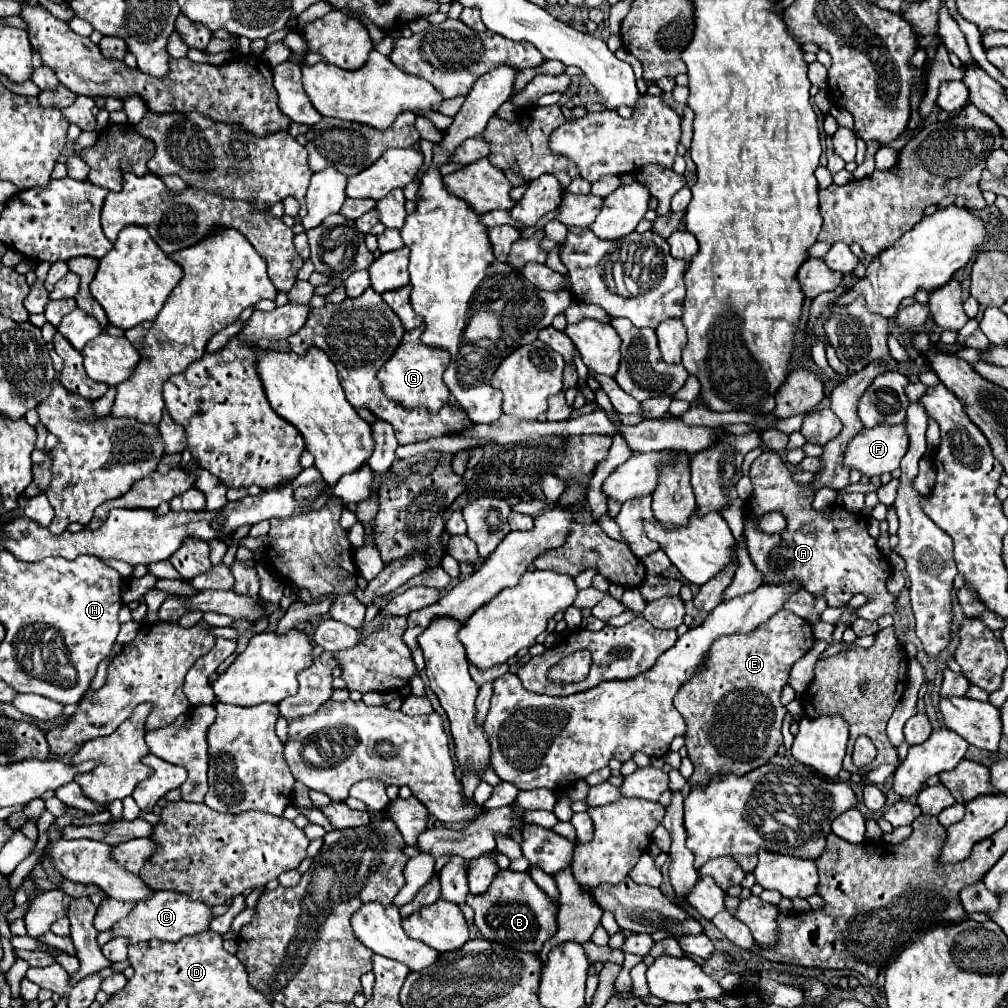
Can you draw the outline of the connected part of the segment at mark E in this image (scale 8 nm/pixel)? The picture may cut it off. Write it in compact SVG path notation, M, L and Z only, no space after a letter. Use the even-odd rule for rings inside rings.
M780 610L768 622L748 634L722 636L714 642L706 660L706 668L696 678L686 682L674 696L674 706L684 716L688 726L684 738L688 758L694 764L694 774L690 778L692 786L708 784L712 774L748 774L750 770L766 764L778 752L778 748L782 746L780 728L786 714L786 708L780 702L780 692L788 682L790 668L812 648L812 644L812 626L790 610Z

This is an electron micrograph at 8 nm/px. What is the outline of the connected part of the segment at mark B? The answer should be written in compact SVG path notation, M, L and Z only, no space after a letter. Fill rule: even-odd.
M500 870L492 880L490 888L482 894L468 894L466 902L474 908L474 922L482 936L490 942L500 942L504 946L522 952L540 952L542 944L552 938L558 930L556 910L558 906L536 886L528 872Z

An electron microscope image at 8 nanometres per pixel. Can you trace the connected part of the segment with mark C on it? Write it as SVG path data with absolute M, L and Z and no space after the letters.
M164 890L164 892L152 894L152 898L144 902L138 902L136 908L126 918L122 918L118 924L112 926L112 932L114 936L130 938L130 944L138 944L152 938L164 940L164 942L178 942L182 936L194 936L208 930L208 924L212 922L212 918L214 918L212 908L206 906L204 902L190 900L188 894Z

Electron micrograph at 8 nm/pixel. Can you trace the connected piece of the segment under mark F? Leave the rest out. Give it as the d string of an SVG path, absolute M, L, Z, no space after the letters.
M906 422L898 426L878 424L874 428L862 428L848 444L844 464L848 468L858 468L868 478L892 472L900 466L908 442Z

